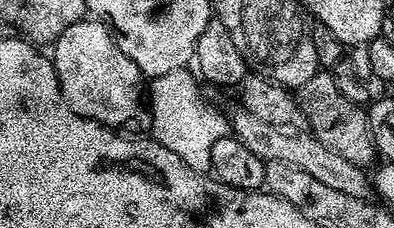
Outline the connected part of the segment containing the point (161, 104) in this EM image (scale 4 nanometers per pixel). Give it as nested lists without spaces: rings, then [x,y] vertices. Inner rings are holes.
[[[178,68],[169,70],[169,74],[161,74],[150,81],[149,121],[154,126],[160,145],[177,154],[191,169],[205,174],[211,169],[214,143],[228,135],[229,120],[226,115],[222,116],[217,109],[207,105],[207,100],[199,89],[200,81],[194,75],[191,77],[189,73],[187,68]]]

